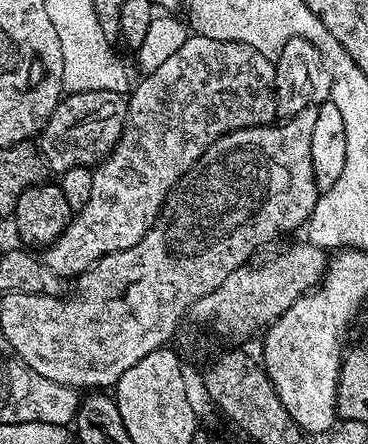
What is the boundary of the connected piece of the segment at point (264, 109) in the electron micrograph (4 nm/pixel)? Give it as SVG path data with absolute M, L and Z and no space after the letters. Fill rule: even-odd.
M188 35L179 50L143 78L136 88L134 85L130 89L127 121L123 124L121 138L107 159L92 171L93 191L89 193L89 202L72 215L69 226L65 226L60 237L42 249L41 258L55 276L75 278L94 269L102 256L111 256L114 252L130 253L131 248L137 246L137 242L141 242L143 235L155 225L155 219L167 196L175 189L175 183L197 163L205 150L209 150L214 140L270 125L277 116L272 57L241 42Z

